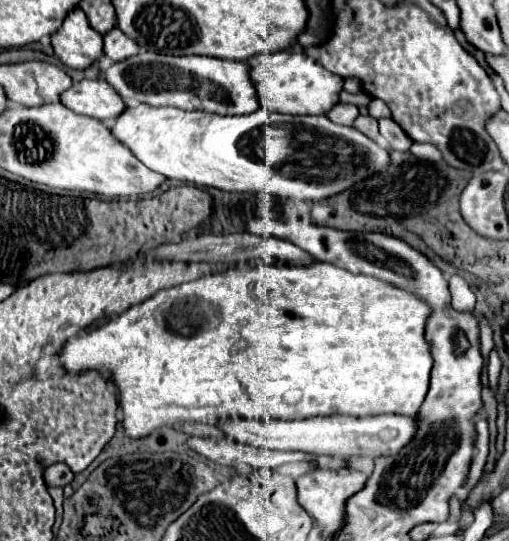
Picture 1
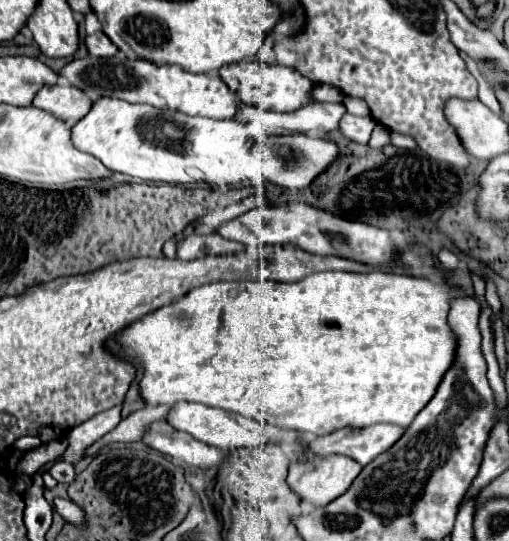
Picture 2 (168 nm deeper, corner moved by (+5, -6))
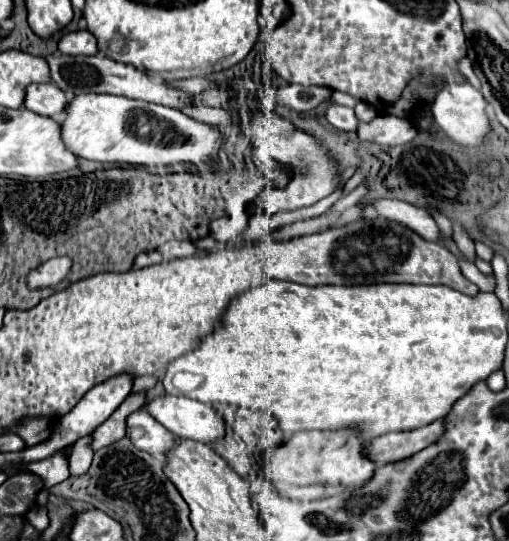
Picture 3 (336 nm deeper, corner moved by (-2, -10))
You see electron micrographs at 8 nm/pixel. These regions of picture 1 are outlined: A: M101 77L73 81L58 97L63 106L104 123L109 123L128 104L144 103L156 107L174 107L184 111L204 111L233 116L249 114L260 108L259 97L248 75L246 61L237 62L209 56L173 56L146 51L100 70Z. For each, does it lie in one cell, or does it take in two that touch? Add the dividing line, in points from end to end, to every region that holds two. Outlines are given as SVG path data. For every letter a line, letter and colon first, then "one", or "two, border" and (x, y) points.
A: two, border (101, 76), (113, 88), (125, 105)

